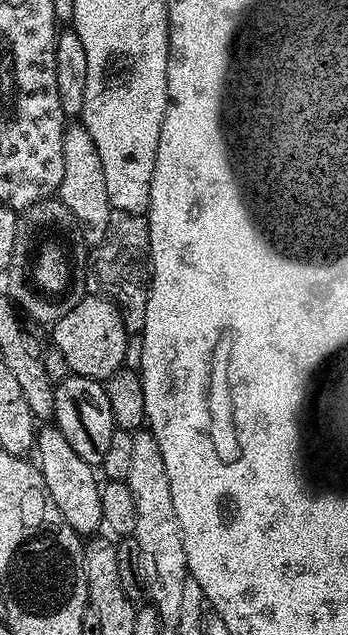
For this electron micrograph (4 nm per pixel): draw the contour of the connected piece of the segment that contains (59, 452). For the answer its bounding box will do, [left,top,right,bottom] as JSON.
[36,422,103,538]

